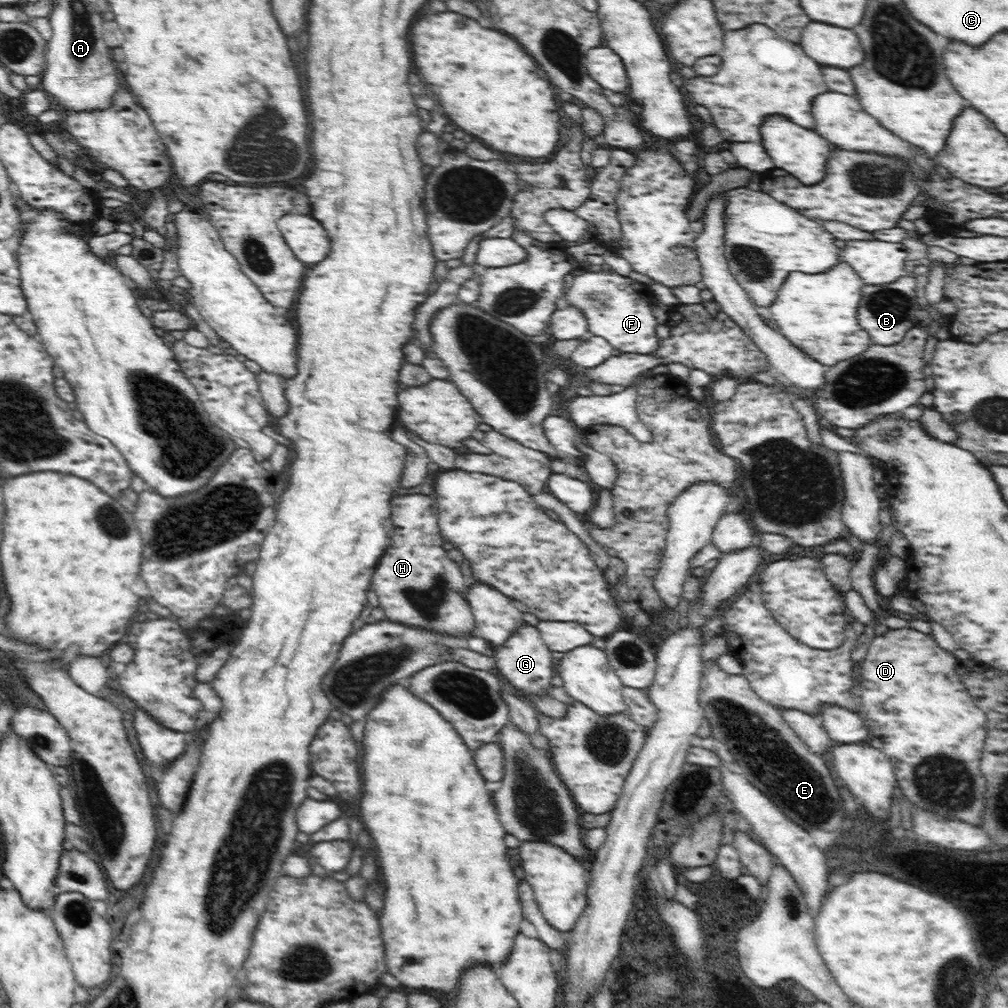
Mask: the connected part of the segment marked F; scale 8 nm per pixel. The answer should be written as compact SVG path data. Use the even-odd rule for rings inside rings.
M583 270L584 274L575 276L572 286L563 291L563 297L569 306L573 306L586 317L589 335L605 338L622 353L651 355L659 345L656 326L659 322L652 315L651 291L644 284L621 276L614 271L599 272Z

